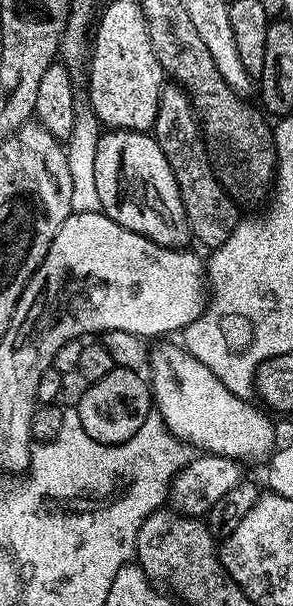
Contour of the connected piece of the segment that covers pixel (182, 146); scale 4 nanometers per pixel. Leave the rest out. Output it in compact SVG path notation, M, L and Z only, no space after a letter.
M174 82L163 85L153 135L165 158L169 158L169 166L177 178L181 202L191 227L191 236L203 244L208 244L208 249L220 247L231 239L236 225L240 223L240 205L219 185L219 179L215 177L215 170L211 167L211 157L207 154L207 145L203 143L203 130L195 116L195 108L191 105L191 97Z

